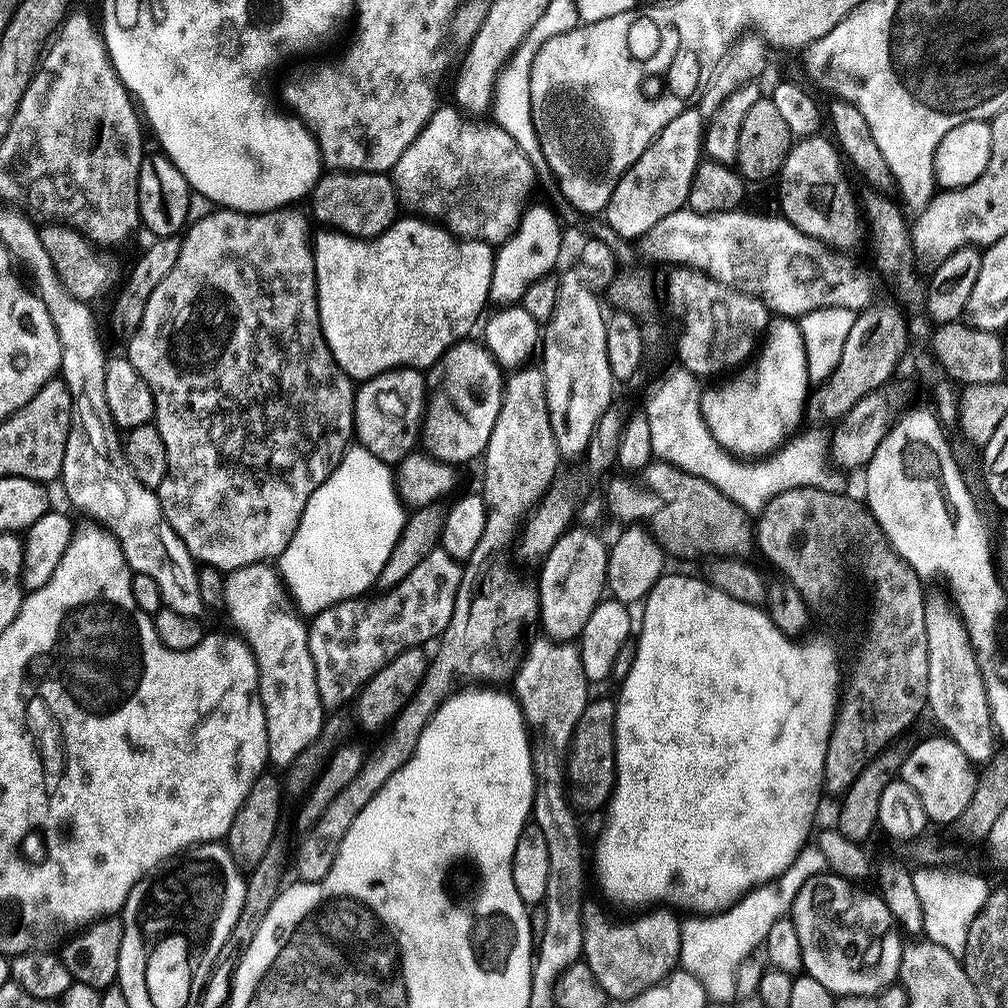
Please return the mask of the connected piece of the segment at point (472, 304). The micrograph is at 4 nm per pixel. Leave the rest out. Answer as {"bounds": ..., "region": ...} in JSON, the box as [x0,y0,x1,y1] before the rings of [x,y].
{"bounds":[314,218,496,382],"region":[[[404,218],[397,219],[396,223],[392,224],[385,230],[382,235],[375,236],[372,240],[357,240],[354,236],[346,236],[342,232],[334,232],[331,230],[320,230],[320,233],[315,233],[314,236],[314,251],[316,254],[316,297],[318,298],[318,310],[320,311],[320,325],[322,326],[322,334],[326,338],[326,342],[330,346],[332,356],[338,362],[338,366],[345,372],[347,376],[352,377],[353,381],[363,382],[376,376],[380,372],[389,372],[391,368],[419,368],[427,370],[432,367],[434,362],[438,362],[438,358],[442,358],[442,354],[452,344],[457,344],[459,340],[465,339],[469,335],[468,332],[476,324],[476,319],[484,312],[484,307],[489,307],[490,301],[488,295],[490,294],[490,278],[494,274],[496,253],[493,245],[484,244],[480,240],[462,240],[452,235],[450,232],[445,232],[443,228],[423,222],[418,218],[408,218],[412,220],[404,220]]]}

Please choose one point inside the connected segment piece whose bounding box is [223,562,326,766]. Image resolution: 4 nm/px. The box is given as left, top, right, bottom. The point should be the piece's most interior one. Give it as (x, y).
(258, 602)

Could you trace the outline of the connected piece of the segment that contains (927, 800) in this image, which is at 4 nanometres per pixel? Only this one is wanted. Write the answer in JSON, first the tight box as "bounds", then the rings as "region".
{"bounds":[898,735,977,825],"region":[[[947,735],[932,736],[921,744],[907,749],[898,776],[911,786],[914,794],[922,798],[922,806],[926,810],[929,821],[935,824],[955,825],[958,814],[970,806],[970,798],[974,798],[977,769],[972,760]]]}

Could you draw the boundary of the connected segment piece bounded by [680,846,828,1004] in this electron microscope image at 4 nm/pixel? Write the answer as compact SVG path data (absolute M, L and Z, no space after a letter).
M805 846L778 879L752 889L723 912L700 914L681 923L680 964L702 984L709 1001L728 1004L737 999L736 971L741 961L763 941L769 924L791 913L794 898L805 882L812 876L819 876L827 868L822 850L818 846Z

